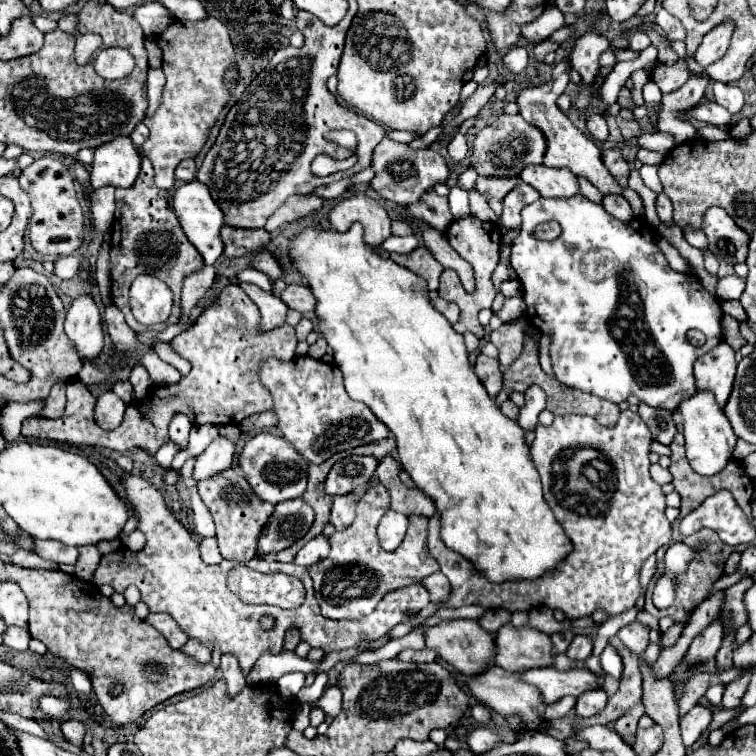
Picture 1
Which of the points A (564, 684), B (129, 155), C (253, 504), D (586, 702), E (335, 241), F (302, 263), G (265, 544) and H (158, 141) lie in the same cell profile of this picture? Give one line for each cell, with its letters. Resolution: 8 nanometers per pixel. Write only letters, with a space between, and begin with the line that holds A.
A
B
C
D
E F
G
H

